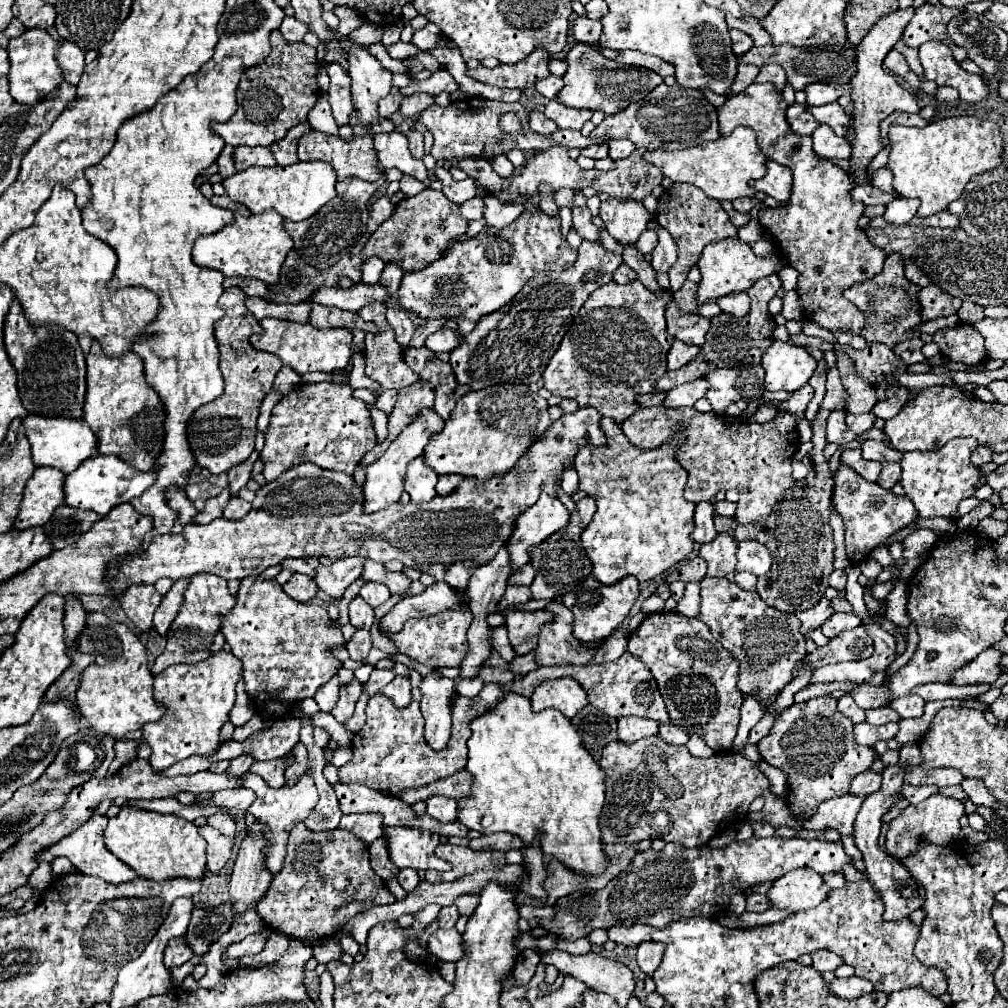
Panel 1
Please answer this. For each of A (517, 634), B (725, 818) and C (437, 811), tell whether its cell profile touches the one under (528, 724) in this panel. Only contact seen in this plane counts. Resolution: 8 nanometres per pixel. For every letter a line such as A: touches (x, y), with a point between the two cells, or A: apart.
A: apart
B: touches (603, 803)
C: touches (456, 810)

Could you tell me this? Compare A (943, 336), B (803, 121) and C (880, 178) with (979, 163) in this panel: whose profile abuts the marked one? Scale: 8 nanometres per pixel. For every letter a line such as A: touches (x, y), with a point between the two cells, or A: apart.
A: apart
B: apart
C: touches (892, 178)

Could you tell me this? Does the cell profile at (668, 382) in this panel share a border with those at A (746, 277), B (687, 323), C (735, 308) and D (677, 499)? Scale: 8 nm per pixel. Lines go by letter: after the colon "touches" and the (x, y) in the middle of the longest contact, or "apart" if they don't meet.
A: touches (761, 278)
B: touches (705, 333)
C: touches (742, 315)
D: apart

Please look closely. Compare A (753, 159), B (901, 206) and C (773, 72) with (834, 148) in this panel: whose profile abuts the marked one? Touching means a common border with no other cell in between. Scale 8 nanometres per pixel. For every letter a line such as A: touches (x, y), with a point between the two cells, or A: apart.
A: apart
B: apart
C: apart

